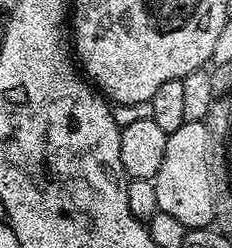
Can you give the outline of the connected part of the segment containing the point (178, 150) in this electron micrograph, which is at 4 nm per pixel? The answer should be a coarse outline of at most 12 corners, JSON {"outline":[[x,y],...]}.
{"outline":[[203,120],[169,133],[153,181],[186,230],[214,223]]}

